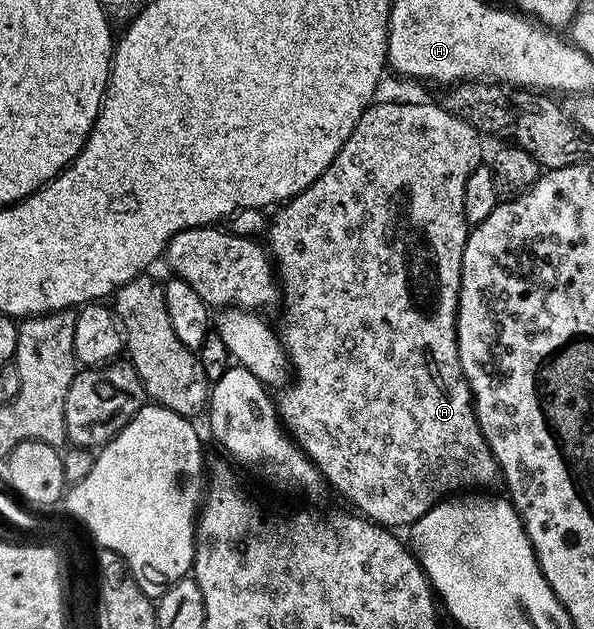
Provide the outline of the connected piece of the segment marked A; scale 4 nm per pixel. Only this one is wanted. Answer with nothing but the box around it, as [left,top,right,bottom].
[264,102,500,530]

